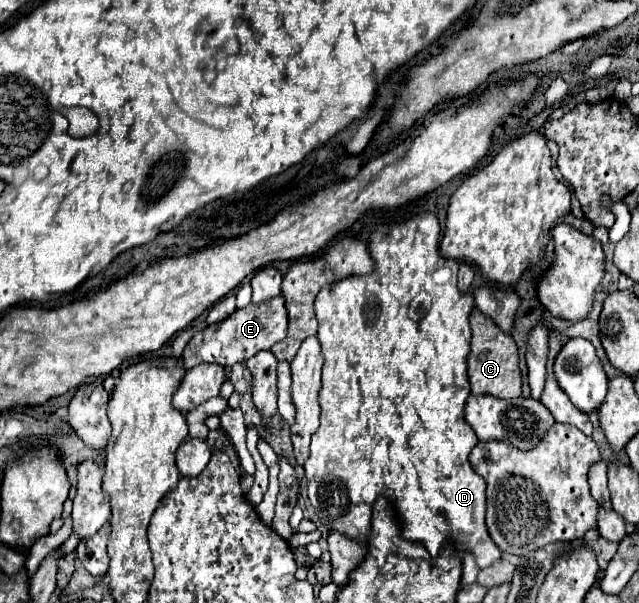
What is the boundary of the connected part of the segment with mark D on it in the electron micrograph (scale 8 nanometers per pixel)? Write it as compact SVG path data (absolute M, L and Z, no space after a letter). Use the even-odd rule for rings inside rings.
M421 212L411 216L405 222L397 222L395 226L391 224L380 225L373 230L369 238L369 254L375 262L375 268L367 276L347 276L331 286L325 286L319 290L315 298L315 312L317 312L317 322L319 322L319 342L323 346L323 388L321 388L321 426L317 434L311 440L311 456L305 462L305 476L307 476L307 490L309 490L309 500L315 508L315 514L321 524L325 524L329 530L339 530L355 540L365 542L369 536L369 522L371 522L371 506L377 500L377 496L385 496L391 500L393 508L399 514L401 526L403 526L403 538L421 542L431 556L437 556L437 550L445 540L451 540L457 544L457 548L469 550L475 556L475 562L479 568L489 566L491 562L501 558L501 550L495 546L495 542L487 534L485 526L485 480L471 468L467 456L471 448L477 444L477 436L473 428L465 422L463 410L465 410L465 400L471 394L469 380L467 380L467 356L469 356L469 342L471 342L471 328L469 328L469 314L475 306L473 296L467 292L459 292L457 288L457 273L459 262L450 258L443 258L439 254L439 222L433 212ZM381 230L389 230L385 236L381 236Z

